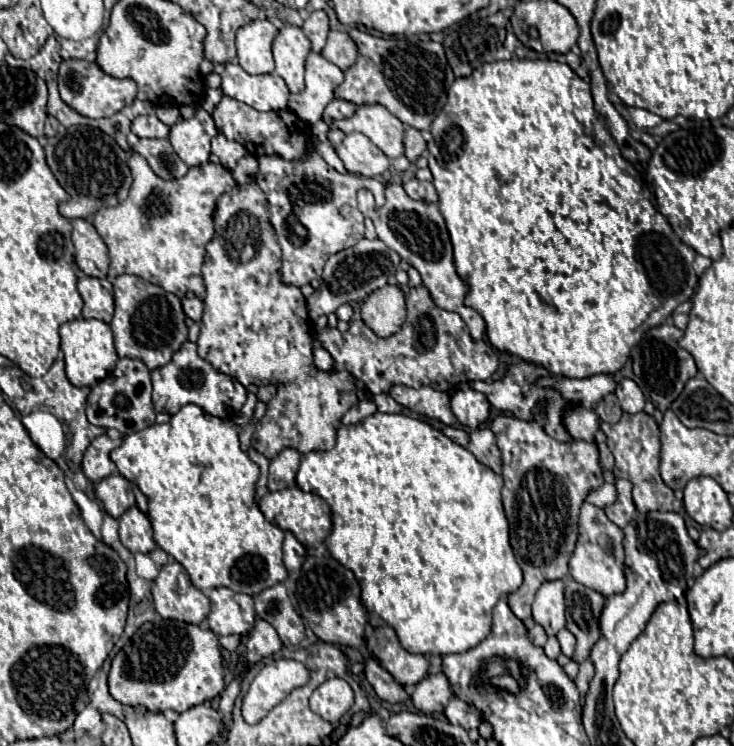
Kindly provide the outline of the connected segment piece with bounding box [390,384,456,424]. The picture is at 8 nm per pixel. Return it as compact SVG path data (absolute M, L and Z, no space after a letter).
M396 384L396 386L390 388L390 396L398 404L410 408L416 414L440 420L444 424L454 424L456 422L456 416L450 410L450 396L446 392L438 392L430 386L424 386L424 388L416 390L416 388Z

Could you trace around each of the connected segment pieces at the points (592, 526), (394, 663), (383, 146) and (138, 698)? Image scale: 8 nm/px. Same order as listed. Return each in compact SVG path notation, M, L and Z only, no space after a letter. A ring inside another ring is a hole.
M584 502L580 510L580 522L578 522L578 540L576 550L570 558L570 574L576 582L580 582L586 588L592 588L600 592L604 598L624 592L626 590L626 578L622 576L624 568L624 548L622 548L622 528L618 528L614 522L608 520L602 508Z
M380 626L366 640L370 652L378 658L380 666L384 666L402 686L418 684L428 672L428 660L422 654L410 654L402 648L392 626Z
M382 104L358 106L352 118L328 120L326 124L344 134L360 132L368 136L388 158L400 158L404 154L404 124Z
M162 620L158 624L146 622L138 632L130 638L130 642L116 654L112 660L110 676L108 676L110 694L130 706L144 706L152 712L184 712L196 704L202 704L206 700L216 698L224 690L224 668L222 668L222 654L220 644L214 632L204 630L196 624L176 622L176 620Z

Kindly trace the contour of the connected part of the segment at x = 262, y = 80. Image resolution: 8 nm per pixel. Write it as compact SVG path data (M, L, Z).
M228 62L220 70L222 90L226 96L236 98L254 110L282 110L288 106L290 90L286 82L276 74L252 76L240 68L236 62Z

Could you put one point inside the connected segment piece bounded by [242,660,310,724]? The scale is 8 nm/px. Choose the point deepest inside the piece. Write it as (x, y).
(274, 682)

